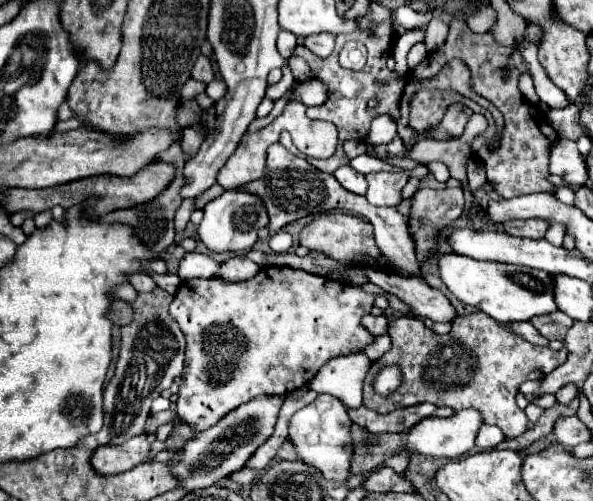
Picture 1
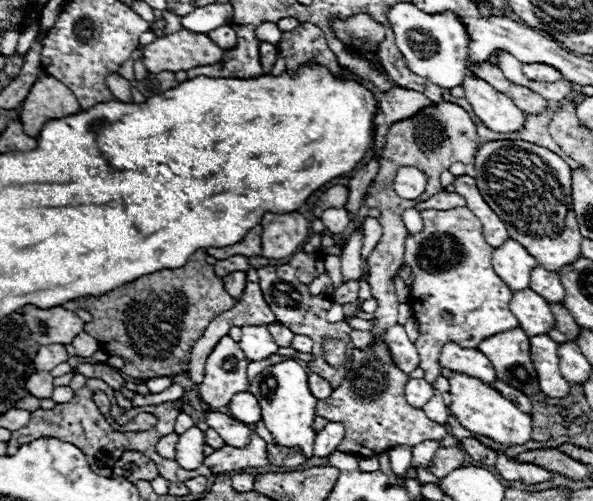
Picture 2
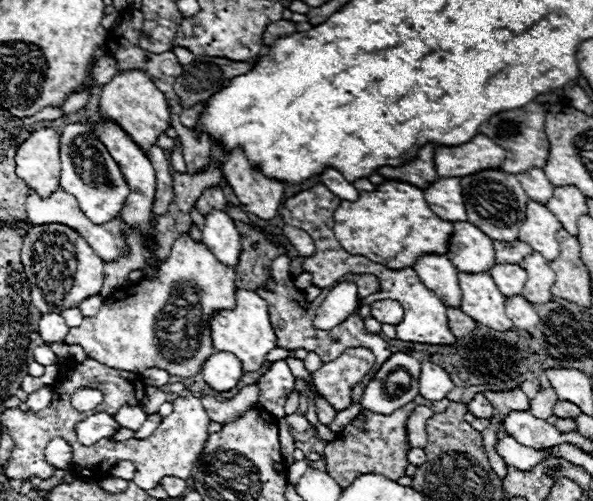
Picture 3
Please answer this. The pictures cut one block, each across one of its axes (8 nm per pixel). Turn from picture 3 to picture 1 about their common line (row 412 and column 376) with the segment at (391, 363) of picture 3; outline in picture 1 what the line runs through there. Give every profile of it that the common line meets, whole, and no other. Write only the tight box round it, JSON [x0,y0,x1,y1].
[374,368,400,396]

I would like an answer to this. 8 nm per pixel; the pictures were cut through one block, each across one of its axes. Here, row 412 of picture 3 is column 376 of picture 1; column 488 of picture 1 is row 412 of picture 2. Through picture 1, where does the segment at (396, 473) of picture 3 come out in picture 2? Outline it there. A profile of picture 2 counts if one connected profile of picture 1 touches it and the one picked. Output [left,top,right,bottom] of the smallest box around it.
[316,342,448,454]

